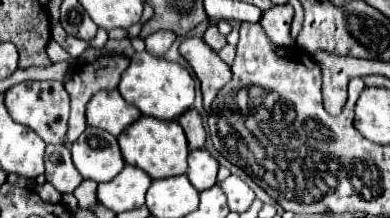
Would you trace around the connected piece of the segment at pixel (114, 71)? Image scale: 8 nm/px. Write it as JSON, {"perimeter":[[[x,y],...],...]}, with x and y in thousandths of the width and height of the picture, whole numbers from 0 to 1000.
{"perimeter":[[[254,257],[233,294],[213,294],[187,330],[182,367],[167,376],[167,404],[182,440],[182,541],[172,642],[192,651],[197,624],[223,587],[218,560],[218,477],[254,413],[290,413],[305,385],[315,321],[331,303],[326,257]]]}

